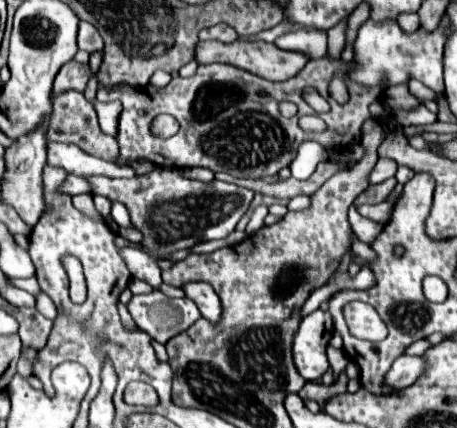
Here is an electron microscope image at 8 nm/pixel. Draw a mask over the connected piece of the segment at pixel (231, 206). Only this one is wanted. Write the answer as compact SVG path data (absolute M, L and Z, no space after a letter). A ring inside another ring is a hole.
M154 168L150 174L120 180L106 176L86 176L92 194L126 204L132 224L144 234L142 244L152 250L152 258L164 258L180 248L192 248L206 240L222 240L234 232L238 220L250 208L254 192L228 182L200 182L184 178L176 168Z

